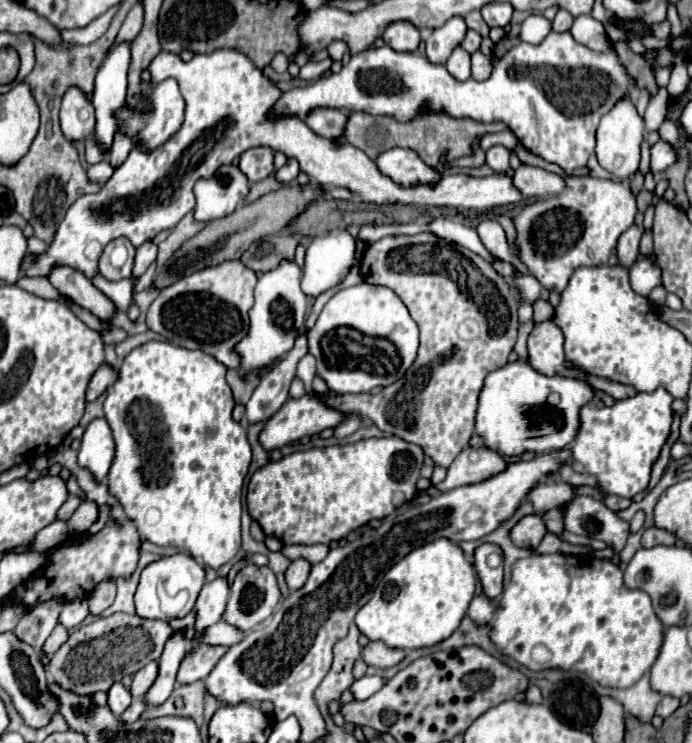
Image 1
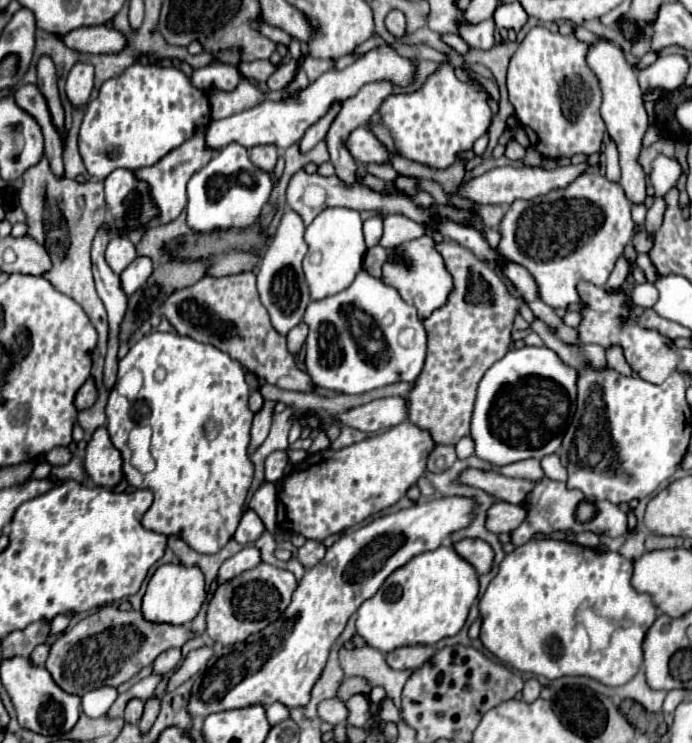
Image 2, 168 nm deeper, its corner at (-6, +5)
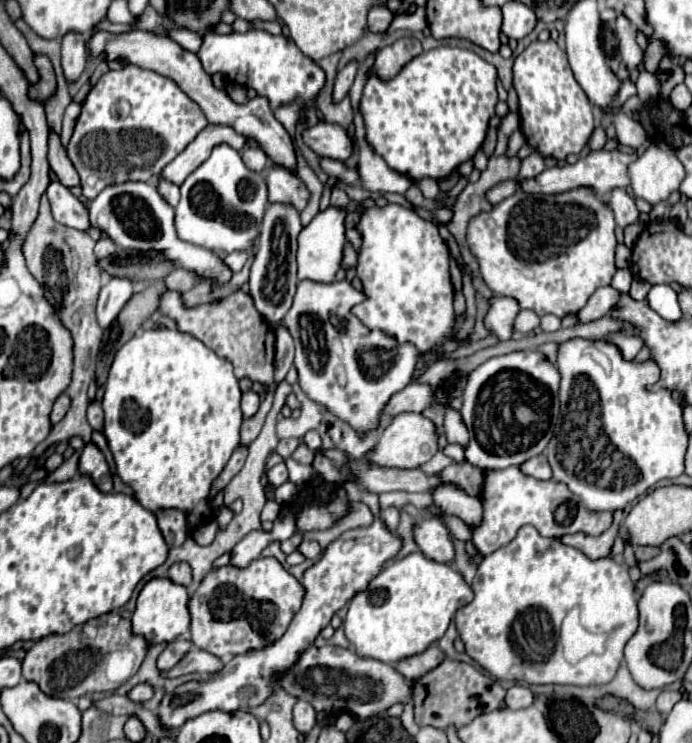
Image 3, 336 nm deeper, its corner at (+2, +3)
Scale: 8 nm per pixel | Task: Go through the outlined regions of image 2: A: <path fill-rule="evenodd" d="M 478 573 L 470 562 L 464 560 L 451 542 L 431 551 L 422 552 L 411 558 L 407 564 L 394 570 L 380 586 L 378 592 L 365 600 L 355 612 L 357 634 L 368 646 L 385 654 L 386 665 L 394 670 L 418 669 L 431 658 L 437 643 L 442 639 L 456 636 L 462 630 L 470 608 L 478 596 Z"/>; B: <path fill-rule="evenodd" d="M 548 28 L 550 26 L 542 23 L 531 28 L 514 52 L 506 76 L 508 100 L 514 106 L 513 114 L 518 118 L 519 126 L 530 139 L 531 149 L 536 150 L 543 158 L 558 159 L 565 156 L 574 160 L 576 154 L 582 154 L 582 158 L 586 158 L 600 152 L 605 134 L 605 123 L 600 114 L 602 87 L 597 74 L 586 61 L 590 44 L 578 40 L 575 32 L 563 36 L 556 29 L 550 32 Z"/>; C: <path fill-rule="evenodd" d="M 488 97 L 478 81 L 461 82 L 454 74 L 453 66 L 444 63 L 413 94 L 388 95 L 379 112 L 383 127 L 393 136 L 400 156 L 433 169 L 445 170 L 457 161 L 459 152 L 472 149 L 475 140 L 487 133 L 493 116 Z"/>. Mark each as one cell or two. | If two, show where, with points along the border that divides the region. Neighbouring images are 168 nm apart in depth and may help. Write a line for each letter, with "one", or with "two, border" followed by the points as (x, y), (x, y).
A: two, border (435, 646), (428, 644), (402, 645), (391, 649), (385, 654)
B: one
C: one

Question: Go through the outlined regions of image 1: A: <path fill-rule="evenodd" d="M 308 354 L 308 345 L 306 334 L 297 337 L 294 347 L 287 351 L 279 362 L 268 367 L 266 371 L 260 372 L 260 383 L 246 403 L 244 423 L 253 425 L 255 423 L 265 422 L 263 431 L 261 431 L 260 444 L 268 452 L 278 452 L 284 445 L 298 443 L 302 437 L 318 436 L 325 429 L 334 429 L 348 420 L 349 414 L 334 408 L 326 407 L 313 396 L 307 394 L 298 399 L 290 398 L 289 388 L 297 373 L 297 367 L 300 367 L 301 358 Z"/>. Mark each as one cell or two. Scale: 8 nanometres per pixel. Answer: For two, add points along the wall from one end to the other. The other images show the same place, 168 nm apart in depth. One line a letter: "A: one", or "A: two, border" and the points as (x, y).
A: two, border (289, 397), (276, 411), (265, 422)

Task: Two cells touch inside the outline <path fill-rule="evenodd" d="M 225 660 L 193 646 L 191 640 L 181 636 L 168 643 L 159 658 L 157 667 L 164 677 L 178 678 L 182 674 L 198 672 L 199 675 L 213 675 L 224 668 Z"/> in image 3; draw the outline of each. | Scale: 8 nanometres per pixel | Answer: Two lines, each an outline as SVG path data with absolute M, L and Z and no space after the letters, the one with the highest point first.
M181 636L168 643L159 658L157 658L157 667L161 672L169 672L193 647L191 640L186 636Z
M191 647L186 656L174 666L169 672L164 672L164 677L178 678L182 674L198 672L199 675L213 675L224 668L225 660L210 655L198 647Z

